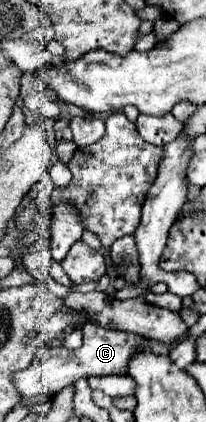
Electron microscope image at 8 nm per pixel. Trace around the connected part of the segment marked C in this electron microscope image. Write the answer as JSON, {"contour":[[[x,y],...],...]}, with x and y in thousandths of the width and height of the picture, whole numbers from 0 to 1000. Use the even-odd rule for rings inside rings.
{"contour":[[[447,765],[408,770],[398,789],[408,789],[408,813],[388,827],[223,822],[175,841],[175,851],[155,855],[155,865],[136,874],[78,884],[78,917],[97,917],[97,936],[117,936],[126,945],[184,941],[184,936],[252,941],[398,893],[427,898],[427,893],[505,893],[505,889],[612,889],[621,865],[670,832],[728,832],[748,841],[816,841],[864,813],[883,813],[922,799],[922,789],[903,789],[893,799],[864,799],[835,813],[796,813],[796,808],[757,808],[757,803],[699,803],[660,789],[505,784],[485,775],[447,775]]]}

